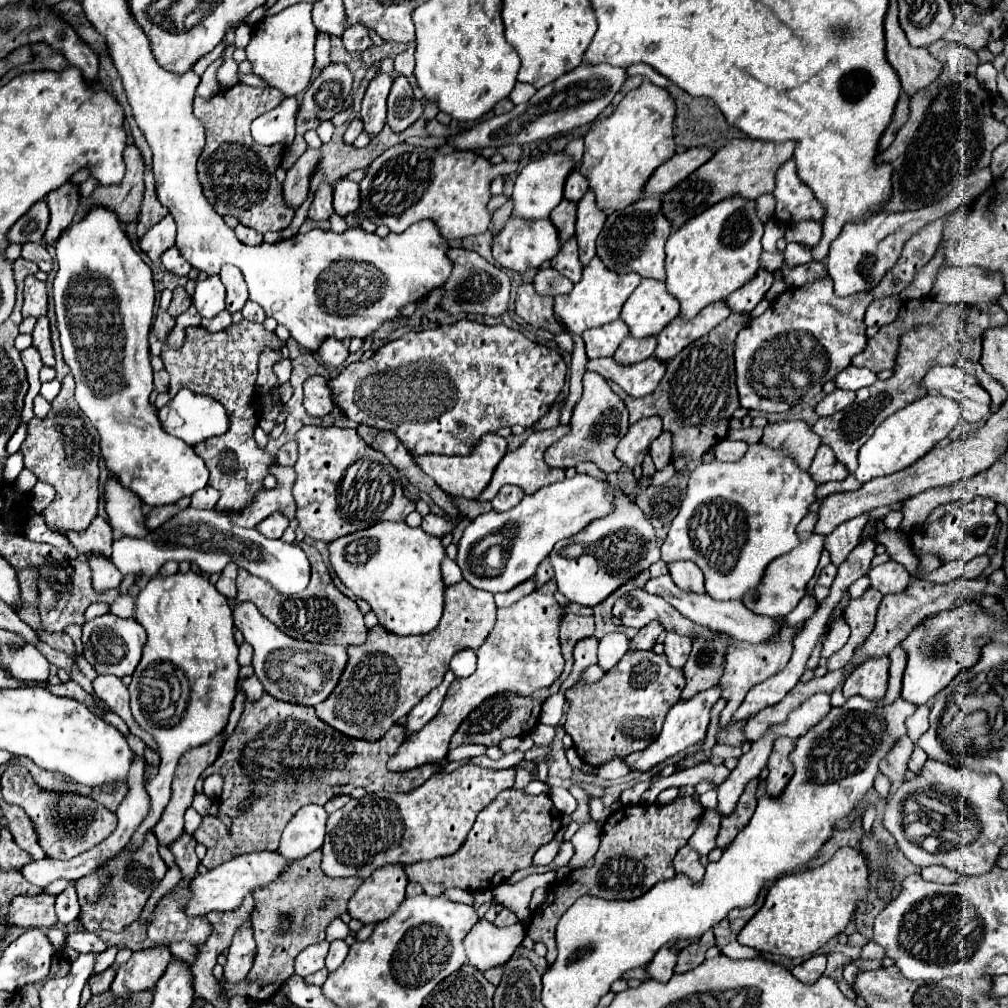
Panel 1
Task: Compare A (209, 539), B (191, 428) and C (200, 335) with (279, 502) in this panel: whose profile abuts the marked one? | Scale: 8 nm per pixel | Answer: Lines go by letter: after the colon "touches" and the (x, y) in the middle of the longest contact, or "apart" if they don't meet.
A: touches (231, 520)
B: apart
C: touches (242, 507)

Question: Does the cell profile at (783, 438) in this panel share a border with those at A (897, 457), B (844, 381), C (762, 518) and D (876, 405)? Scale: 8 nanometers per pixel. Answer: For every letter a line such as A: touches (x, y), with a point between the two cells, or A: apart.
A: apart
B: apart
C: touches (788, 450)
D: touches (816, 433)

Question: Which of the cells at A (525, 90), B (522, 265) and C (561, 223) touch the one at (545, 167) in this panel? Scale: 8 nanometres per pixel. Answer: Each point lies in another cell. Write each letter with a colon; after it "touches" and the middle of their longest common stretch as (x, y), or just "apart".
A: apart
B: touches (528, 221)
C: touches (554, 207)

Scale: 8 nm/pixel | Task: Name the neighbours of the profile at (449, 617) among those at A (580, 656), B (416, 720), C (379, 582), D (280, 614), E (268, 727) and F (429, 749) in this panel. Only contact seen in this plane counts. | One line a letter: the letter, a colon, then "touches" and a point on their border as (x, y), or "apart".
A: apart
B: touches (429, 692)
C: touches (419, 634)
D: touches (360, 643)
E: touches (350, 735)
F: touches (491, 630)

